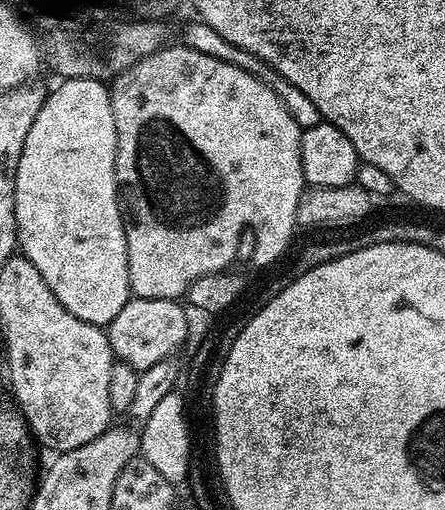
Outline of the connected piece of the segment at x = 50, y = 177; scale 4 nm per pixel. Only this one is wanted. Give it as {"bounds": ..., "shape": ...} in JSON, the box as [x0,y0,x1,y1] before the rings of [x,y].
{"bounds":[16,77,131,326],"shape":[[[67,77],[57,82],[59,85],[47,92],[46,102],[40,107],[40,115],[36,115],[36,123],[32,123],[32,131],[28,131],[28,139],[24,139],[24,151],[20,155],[20,163],[16,167],[16,227],[21,256],[26,257],[44,275],[44,283],[56,295],[58,302],[76,319],[84,319],[93,325],[109,326],[116,315],[120,315],[120,307],[131,299],[130,280],[128,279],[128,251],[126,250],[126,225],[122,221],[122,213],[118,210],[118,193],[120,182],[116,167],[116,151],[118,136],[116,135],[116,119],[112,115],[110,90],[103,82],[91,77]]]}

